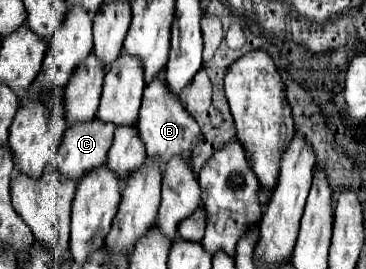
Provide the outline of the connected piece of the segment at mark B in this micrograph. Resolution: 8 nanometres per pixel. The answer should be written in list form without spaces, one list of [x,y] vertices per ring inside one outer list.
[[[159,75],[151,83],[147,83],[147,87],[143,91],[143,103],[141,103],[141,109],[139,109],[137,127],[139,127],[141,139],[145,141],[147,155],[159,157],[163,163],[167,163],[173,155],[191,153],[193,151],[193,139],[199,137],[197,121],[187,113],[181,99],[171,93],[163,75]]]

